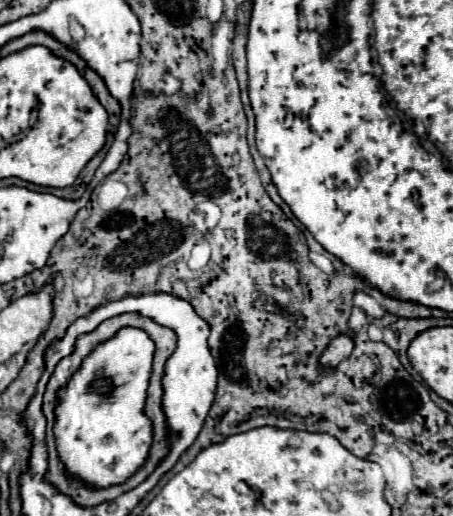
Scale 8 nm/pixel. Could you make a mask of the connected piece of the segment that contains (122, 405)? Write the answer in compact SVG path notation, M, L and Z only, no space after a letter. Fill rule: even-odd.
M120 329L84 359L82 369L60 391L54 435L68 475L82 479L86 485L110 487L124 483L146 461L152 443L152 421L144 415L144 399L152 357L154 343L142 329ZM100 377L112 387L110 393L92 389L92 383Z

